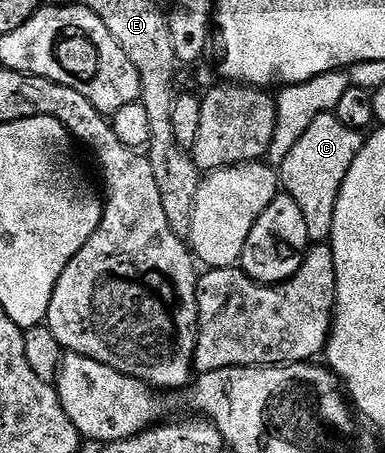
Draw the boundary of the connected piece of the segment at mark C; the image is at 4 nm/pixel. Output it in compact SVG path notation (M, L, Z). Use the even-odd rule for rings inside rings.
M324 112L311 122L303 138L299 138L291 154L287 154L279 165L280 187L284 195L291 197L295 206L299 206L303 219L307 221L310 241L325 242L332 237L339 190L347 178L347 170L351 170L351 162L355 162L365 142L366 137L362 133L351 130L351 126L343 126L336 114Z

